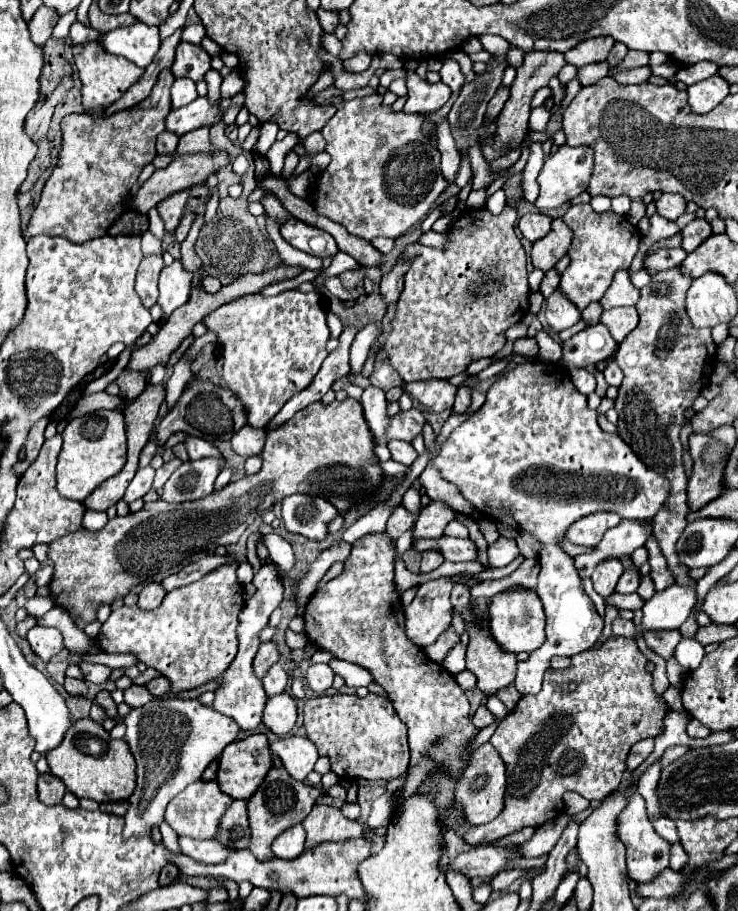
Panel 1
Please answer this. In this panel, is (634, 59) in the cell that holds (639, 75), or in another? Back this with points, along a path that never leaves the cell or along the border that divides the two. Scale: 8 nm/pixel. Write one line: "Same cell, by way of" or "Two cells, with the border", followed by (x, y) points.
Two cells, with the border (614, 77), (614, 74), (617, 74), (618, 72), (633, 70), (634, 68), (639, 68), (648, 65)

